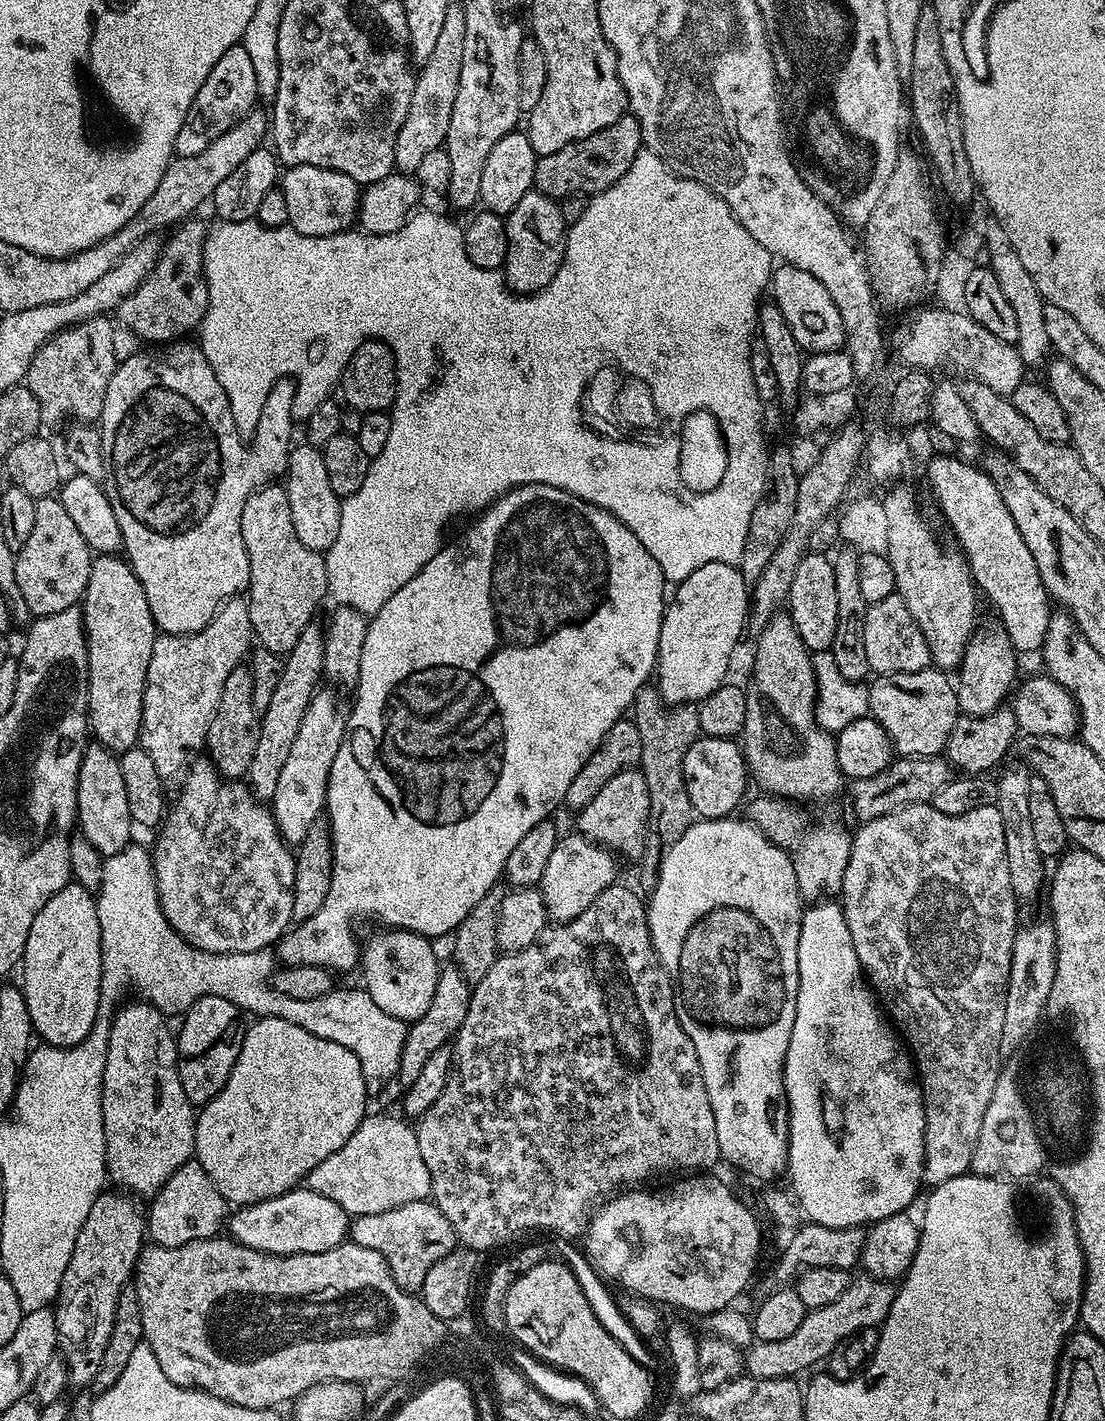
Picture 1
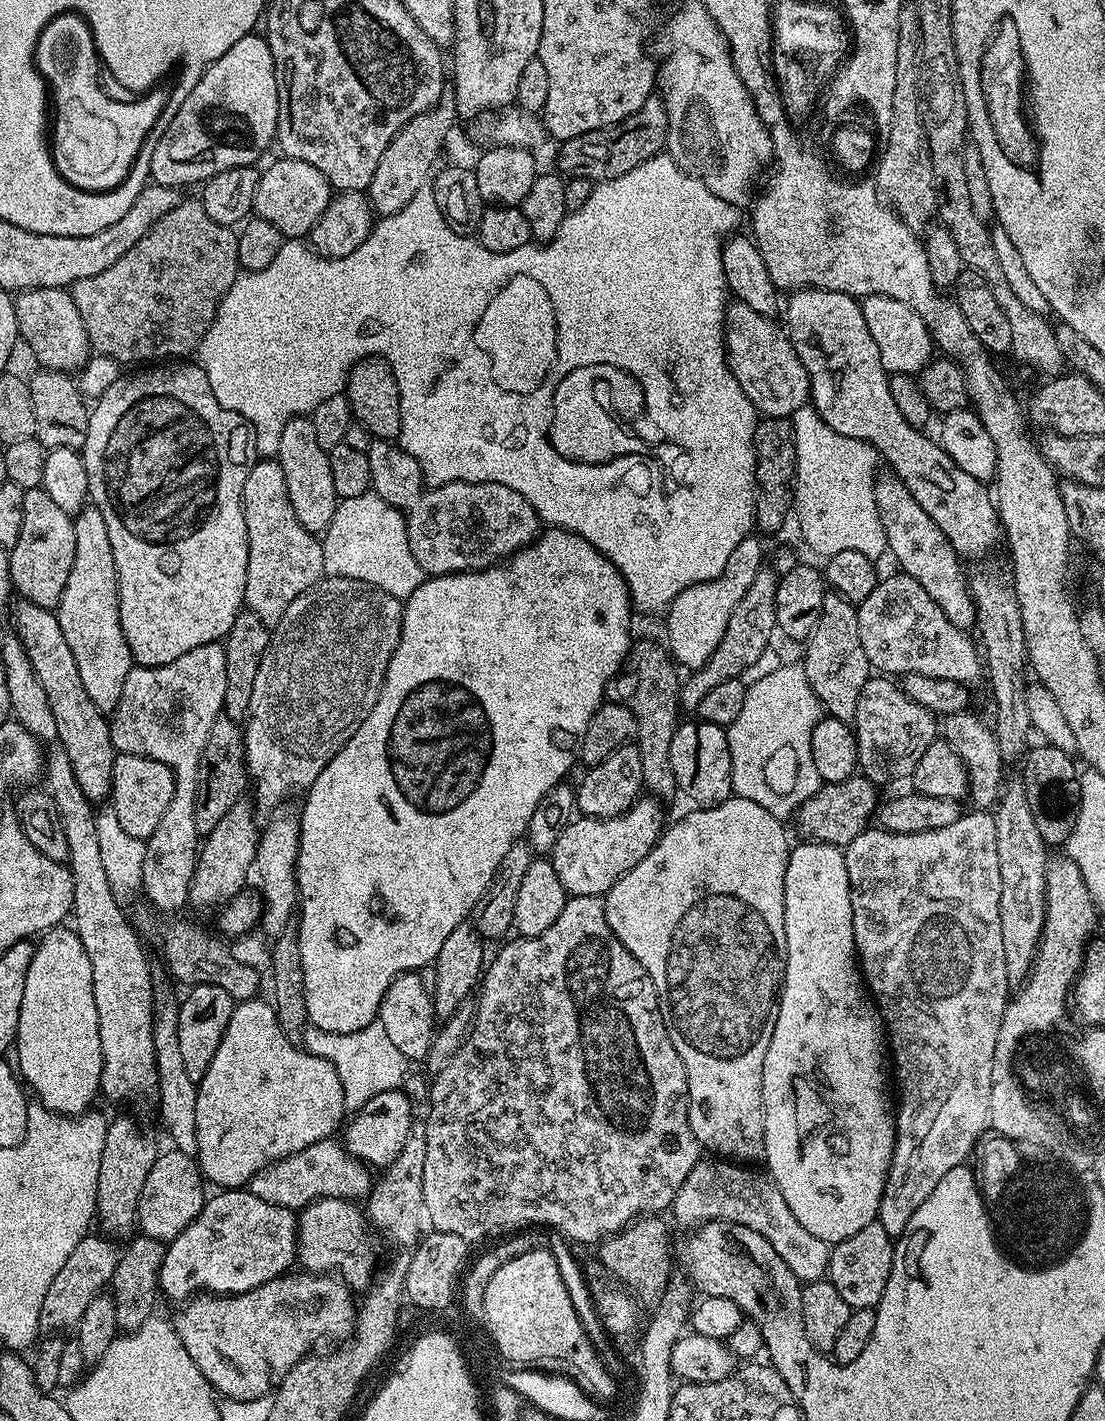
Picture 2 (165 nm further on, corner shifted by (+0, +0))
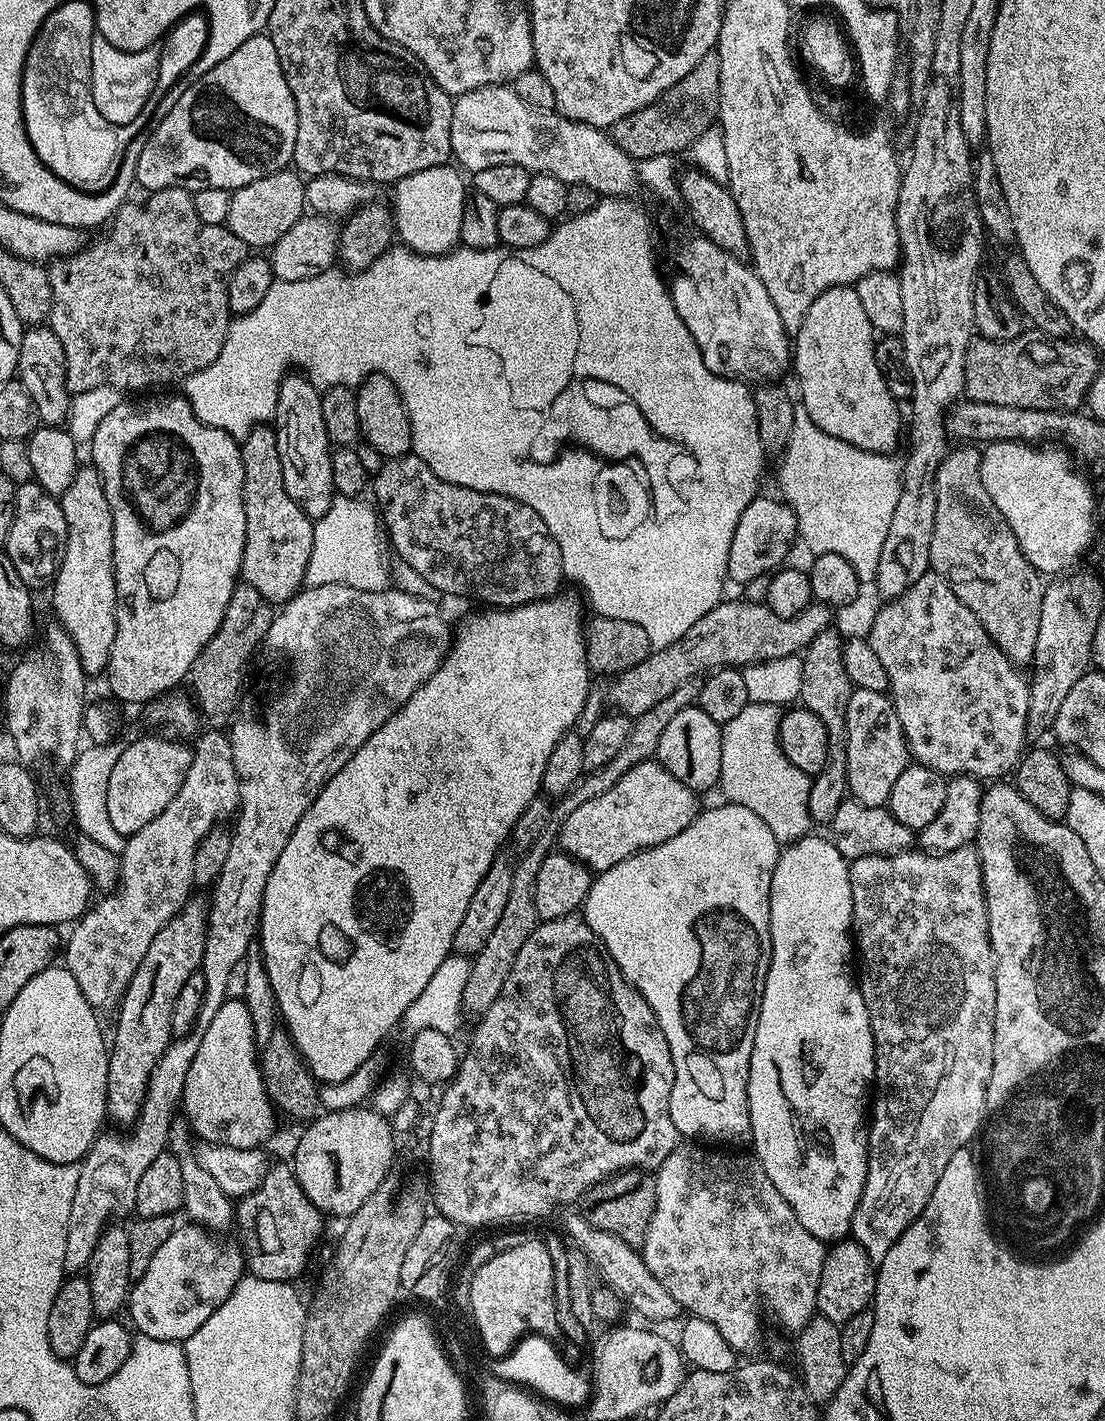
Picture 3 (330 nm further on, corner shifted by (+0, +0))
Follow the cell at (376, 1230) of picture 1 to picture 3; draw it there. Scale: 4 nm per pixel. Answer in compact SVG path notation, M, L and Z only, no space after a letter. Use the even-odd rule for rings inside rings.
M273 1163L260 1185L250 1195L239 1197L234 1208L234 1224L240 1227L247 1271L267 1280L295 1281L295 1276L303 1274L324 1232L324 1221L325 1214L316 1208L296 1180L293 1165Z

